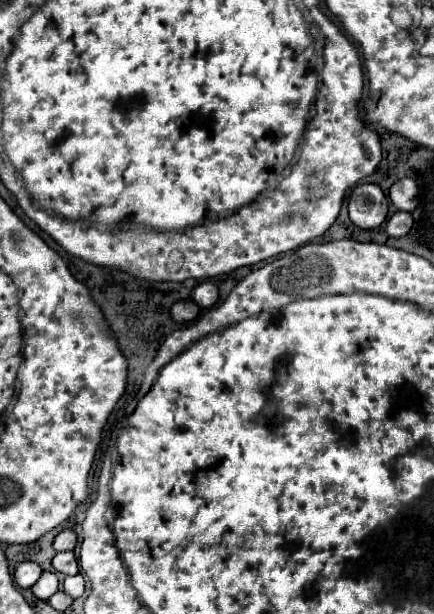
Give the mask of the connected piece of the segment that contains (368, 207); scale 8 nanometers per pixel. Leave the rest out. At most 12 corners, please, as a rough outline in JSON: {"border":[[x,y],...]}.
{"border":[[374,183],[350,195],[350,219],[376,229],[388,217],[388,199]]}

